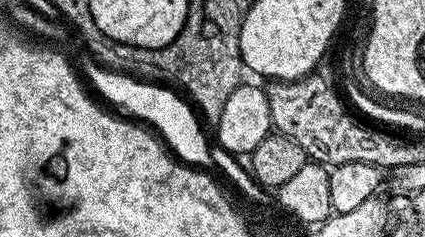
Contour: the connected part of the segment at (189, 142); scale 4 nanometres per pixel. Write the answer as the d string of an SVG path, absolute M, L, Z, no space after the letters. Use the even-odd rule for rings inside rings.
M95 59L80 64L81 73L89 87L105 102L120 106L133 119L152 127L175 154L175 157L191 167L207 169L212 162L212 152L208 140L201 128L201 119L195 109L177 92L168 88L142 82L130 77L130 74L104 67ZM101 96L103 97L101 97Z

